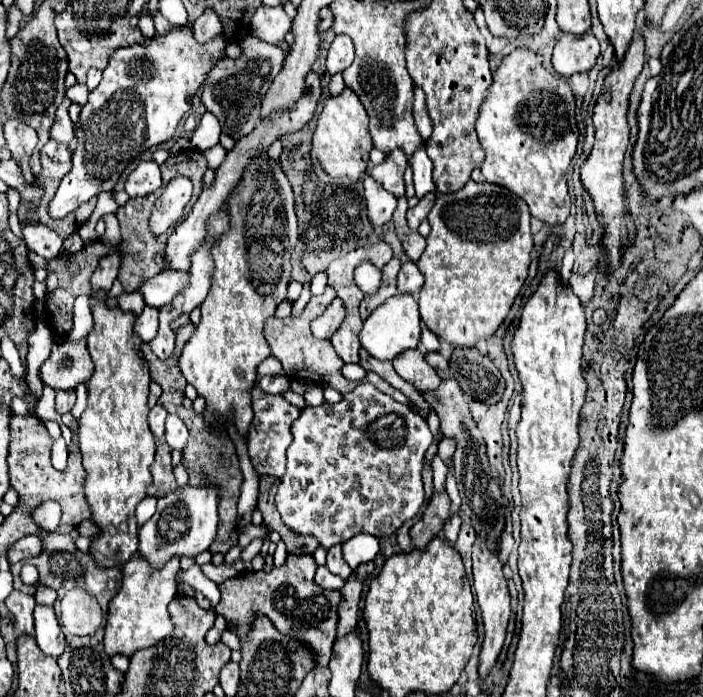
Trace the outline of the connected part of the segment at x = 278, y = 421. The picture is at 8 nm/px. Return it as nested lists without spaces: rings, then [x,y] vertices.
[[[257,383],[251,387],[251,407],[253,407],[253,421],[247,429],[247,447],[251,463],[259,475],[281,477],[285,473],[285,451],[293,441],[291,425],[293,419],[297,419],[299,409],[287,403],[281,395],[265,393]]]

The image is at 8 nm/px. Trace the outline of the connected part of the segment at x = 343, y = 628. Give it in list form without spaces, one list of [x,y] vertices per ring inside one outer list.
[[[371,563],[359,565],[353,575],[345,581],[343,589],[341,589],[341,603],[339,603],[339,623],[337,623],[337,633],[347,635],[349,631],[353,631],[357,627],[357,611],[359,611],[359,599],[361,599],[361,591],[363,591],[363,583],[369,577],[369,573],[373,571]]]

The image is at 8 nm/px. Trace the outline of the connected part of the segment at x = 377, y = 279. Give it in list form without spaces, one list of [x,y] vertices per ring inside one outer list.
[[[365,261],[355,269],[355,283],[365,295],[375,295],[381,287],[381,269],[375,267],[373,263]]]

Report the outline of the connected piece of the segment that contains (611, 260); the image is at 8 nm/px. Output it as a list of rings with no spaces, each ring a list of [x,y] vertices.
[[[637,37],[631,41],[623,61],[619,61],[619,65],[605,77],[603,83],[603,91],[593,107],[593,123],[595,123],[595,145],[591,155],[587,157],[587,161],[581,167],[581,181],[585,185],[585,189],[591,193],[593,203],[595,203],[595,211],[597,211],[597,219],[605,231],[603,235],[603,243],[607,245],[607,263],[609,267],[617,267],[619,259],[621,259],[621,249],[625,245],[631,243],[633,239],[633,221],[627,213],[627,207],[623,203],[623,177],[621,177],[621,165],[623,165],[623,155],[627,149],[627,141],[629,141],[629,125],[627,125],[627,103],[629,103],[629,93],[631,87],[637,79],[637,75],[643,69],[643,57],[645,53],[645,43],[643,37]]]

